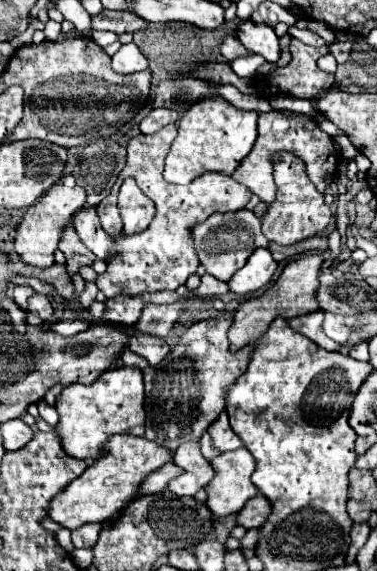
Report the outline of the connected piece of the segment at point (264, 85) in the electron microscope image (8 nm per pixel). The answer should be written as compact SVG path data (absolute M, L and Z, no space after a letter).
M292 38L290 42L290 50L292 50L292 62L284 68L274 68L268 75L258 76L254 78L254 86L258 90L258 96L260 98L270 98L270 96L294 96L294 98L308 98L308 100L314 100L318 98L318 94L326 92L332 84L334 84L334 74L328 74L328 72L322 72L318 66L316 66L316 60L320 56L326 56L330 50L328 50L328 44L322 46L322 48L312 48L312 46L306 46L302 44L300 40Z

